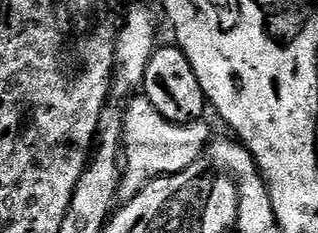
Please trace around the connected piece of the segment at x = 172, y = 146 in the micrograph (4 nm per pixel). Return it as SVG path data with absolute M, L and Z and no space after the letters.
M145 96L131 97L129 102L130 108L125 109L123 119L124 173L121 193L133 196L139 194L156 178L191 169L201 154L203 157L212 135L202 120L192 122L188 126L164 120L164 116L160 116L160 112L152 108Z

